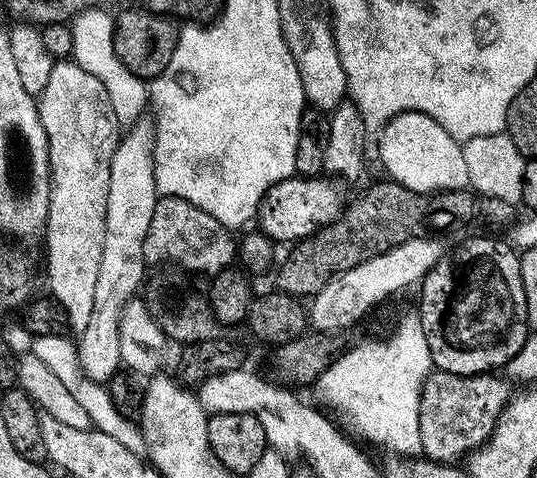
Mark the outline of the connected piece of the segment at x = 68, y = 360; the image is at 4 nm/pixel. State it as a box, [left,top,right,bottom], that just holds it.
[29,334,145,455]

